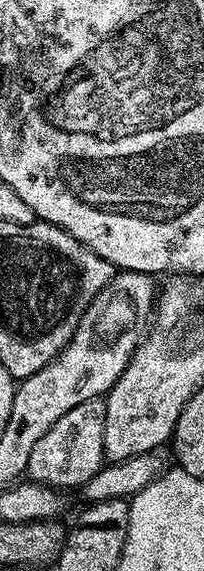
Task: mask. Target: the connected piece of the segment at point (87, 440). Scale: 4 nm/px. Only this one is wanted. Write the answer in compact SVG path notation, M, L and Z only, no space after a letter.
M104 399L88 400L75 410L67 410L39 442L35 442L35 450L31 450L28 479L35 484L46 484L49 488L66 490L80 489L106 463L103 450L103 426L105 425Z

